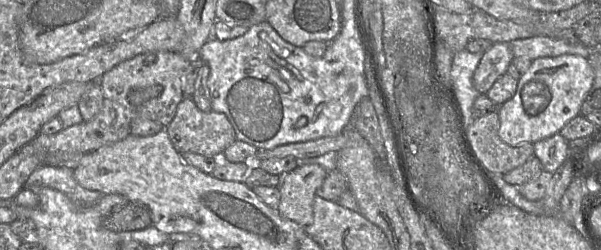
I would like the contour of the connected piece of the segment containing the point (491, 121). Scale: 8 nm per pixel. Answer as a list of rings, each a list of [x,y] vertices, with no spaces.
[[[496,108],[467,126],[467,136],[473,151],[487,170],[504,175],[534,156],[534,143],[510,146],[499,137],[499,127]]]

